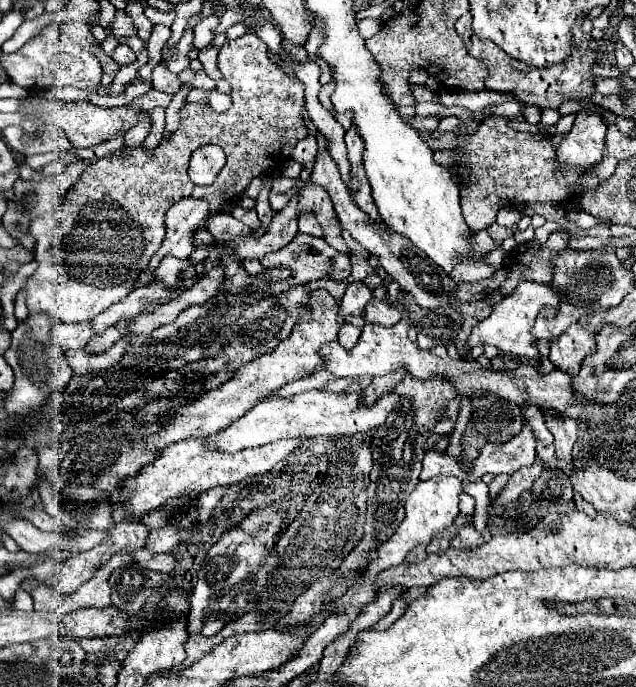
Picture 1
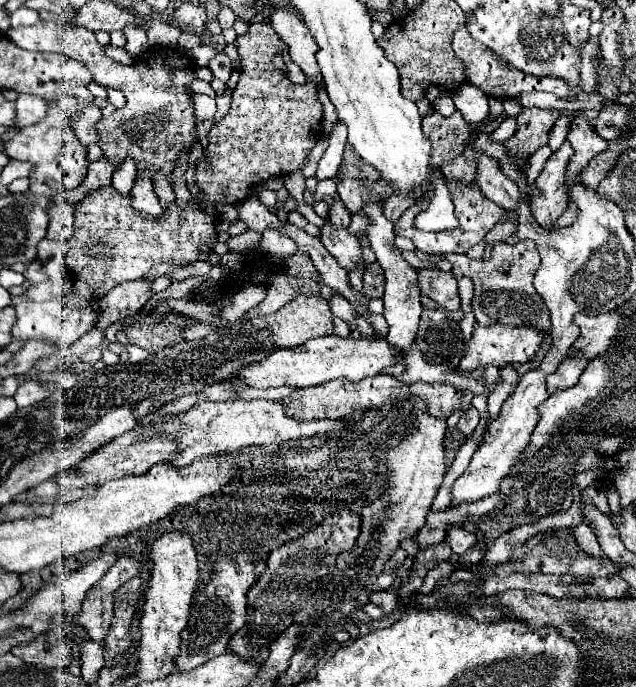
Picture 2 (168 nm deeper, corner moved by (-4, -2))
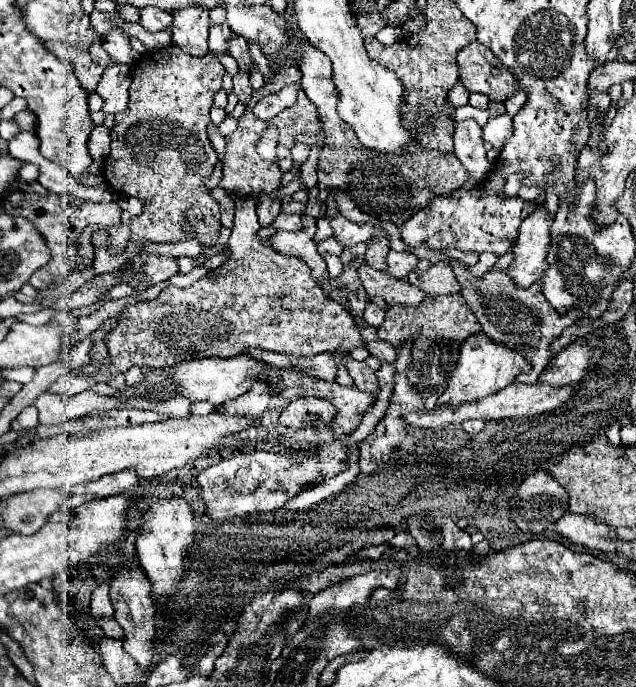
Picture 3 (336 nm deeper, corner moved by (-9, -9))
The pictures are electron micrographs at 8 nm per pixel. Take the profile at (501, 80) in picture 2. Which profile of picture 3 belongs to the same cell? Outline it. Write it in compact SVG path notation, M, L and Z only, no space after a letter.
M478 41L458 53L458 67L464 87L488 95L490 101L506 101L518 91L516 77L504 65L494 63L494 55Z

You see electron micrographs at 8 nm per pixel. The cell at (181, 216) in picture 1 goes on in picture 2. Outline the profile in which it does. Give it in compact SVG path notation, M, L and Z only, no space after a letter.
M141 278L135 282L123 282L119 288L111 290L107 298L103 298L103 316L95 324L97 330L107 330L111 324L137 314L147 300L153 296L151 282Z

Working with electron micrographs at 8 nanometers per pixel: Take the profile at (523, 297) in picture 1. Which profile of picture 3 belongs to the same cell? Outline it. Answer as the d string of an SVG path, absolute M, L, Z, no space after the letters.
M482 331L470 335L460 349L460 359L456 363L456 369L452 371L452 377L448 379L448 389L438 397L438 405L460 405L460 403L472 403L486 395L492 395L504 385L510 385L518 373L528 373L532 369L532 363L524 359L518 351L510 349L504 343L496 343L488 339Z

